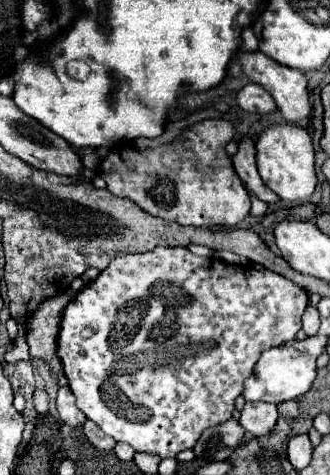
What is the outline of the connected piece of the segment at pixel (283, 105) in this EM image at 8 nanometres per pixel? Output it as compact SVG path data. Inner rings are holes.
M261 51L241 53L239 61L243 65L243 71L249 75L249 79L263 85L273 95L273 99L275 99L285 121L289 121L293 125L303 125L303 127L307 127L311 123L311 111L313 109L311 109L311 103L309 103L309 83L307 83L307 77L301 71L277 65L273 59L265 57L265 53L261 53Z

